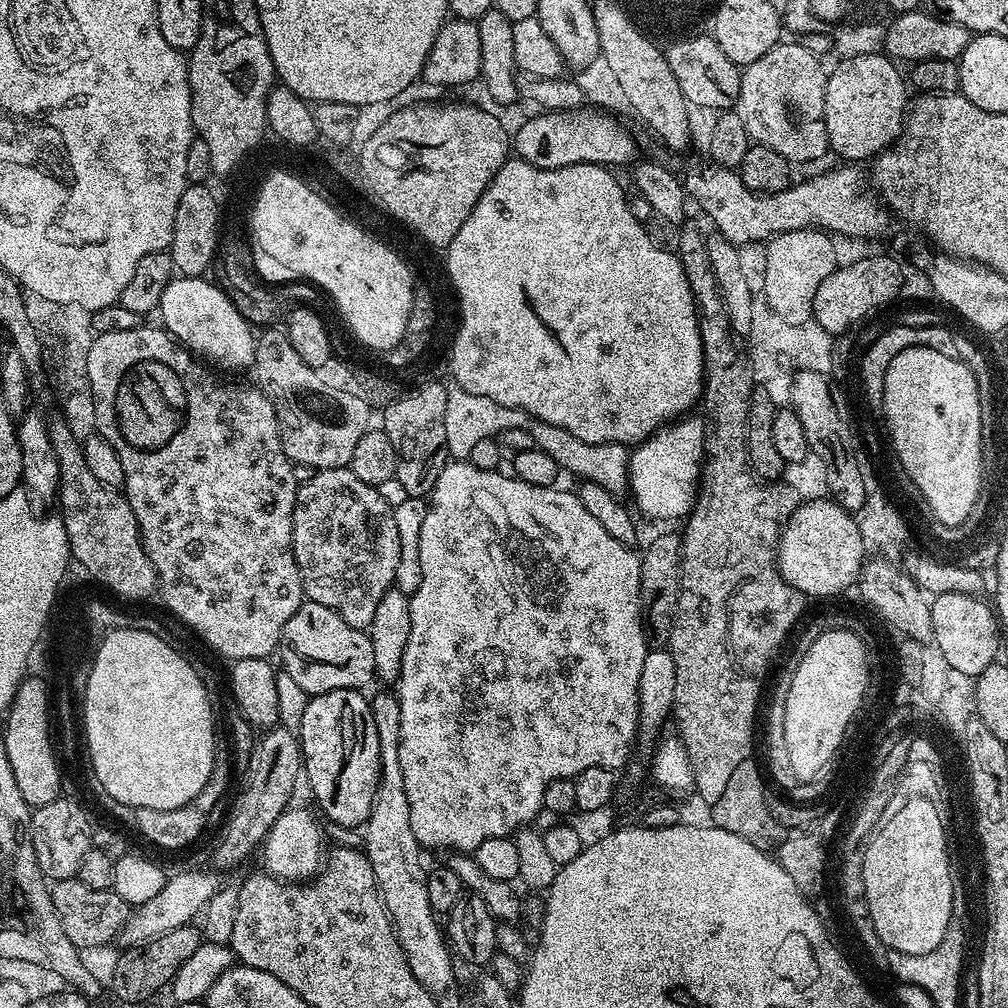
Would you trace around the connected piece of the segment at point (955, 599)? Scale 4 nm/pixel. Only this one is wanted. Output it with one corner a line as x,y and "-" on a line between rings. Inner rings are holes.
942,593
931,601
932,628
938,640
938,647
942,650
942,657
946,658
950,666
961,674
973,678
982,674
986,666
997,663
1000,652
1000,635
1002,629
998,617
980,596
966,593

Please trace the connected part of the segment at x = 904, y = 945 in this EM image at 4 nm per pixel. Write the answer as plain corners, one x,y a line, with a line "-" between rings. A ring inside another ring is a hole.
928,798
915,799
910,802
908,808
900,812
900,816
895,816
891,826
886,828
885,833
880,834
876,841
870,842
868,849
864,852
864,899
868,903
868,917
872,920
874,930
878,938
889,950
902,950
902,954
930,954
938,942
946,934
948,924
951,922
950,907
948,907
948,867
944,864
944,840
941,829
944,827
944,818
941,809
937,805
928,808

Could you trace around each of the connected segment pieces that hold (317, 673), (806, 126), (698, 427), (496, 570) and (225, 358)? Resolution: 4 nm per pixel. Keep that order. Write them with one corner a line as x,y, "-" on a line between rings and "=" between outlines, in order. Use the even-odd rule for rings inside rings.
305,599
304,603
294,610
294,615
286,626
282,626
280,643
278,645
278,657
282,663
282,670
302,686
302,690
308,692
309,697
318,694
326,694
330,690
357,690
367,689
368,683
373,683
376,671
374,670
374,646
370,646
370,638
363,628
355,628
346,623
330,606
322,606
318,602
=
781,42
775,44
762,58
754,58
754,62
743,65
738,86
738,98
734,111
742,118
746,134
752,142
762,146
770,146
770,150
778,150
782,158
793,165
808,164
811,160
820,160
829,155
828,135
824,121
826,98
820,96
820,79
826,75
821,57
815,52
804,49
798,42
=
699,415
677,418
631,449
628,458
628,488
635,511
652,520
687,517
696,505
696,494
704,463
704,421
=
456,458
445,464
438,474
438,482
434,482
430,493
428,513
422,522
422,530
418,538
418,558
422,562
422,582
418,582
418,590
410,597
410,642
406,642
406,654
402,654
402,670
398,681
398,699
404,710
404,733
398,742
398,762
402,762
402,782
406,782
406,802
410,802
410,826
414,826
414,838
418,838
421,849
449,848
452,854
475,853
486,838
502,838
512,836
521,828
531,825
540,808
544,807
544,795
546,786
555,780
571,780
582,770
590,770
590,766
602,766
620,770
620,767
628,760
632,752
632,739
638,736
639,722
639,675
642,671
642,662
650,649
650,640
646,635
646,620
642,615
642,605
639,592
639,570
641,557
629,545
618,542
609,532
602,527
602,522
597,522
586,506
575,494
559,492
559,487
543,488
542,486
530,486
526,482
517,480
516,477
502,478
498,472
478,470
478,466
468,463
467,459
=
177,275
162,290
158,316
164,319
168,335
197,357
213,360
220,368
251,369
257,342
253,325
238,314
234,302
211,279

